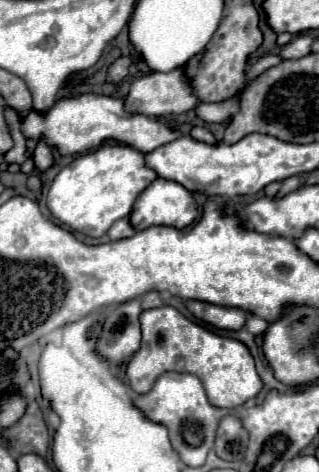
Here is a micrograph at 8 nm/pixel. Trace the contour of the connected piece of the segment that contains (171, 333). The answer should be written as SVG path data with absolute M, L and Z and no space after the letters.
M160 306L142 312L142 346L132 356L126 368L128 382L134 392L146 394L154 380L168 370L188 372L200 378L210 404L218 408L236 408L246 400L252 400L262 390L262 380L256 372L254 358L248 346L240 340L218 336L206 328L200 328L196 322L184 318L172 306Z

